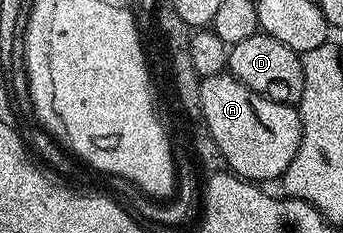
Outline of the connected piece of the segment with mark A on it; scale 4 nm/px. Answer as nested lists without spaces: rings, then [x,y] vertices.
[[[224,72],[202,78],[200,107],[201,120],[216,141],[225,168],[235,177],[251,183],[277,182],[296,159],[302,128],[295,106],[276,103]]]

